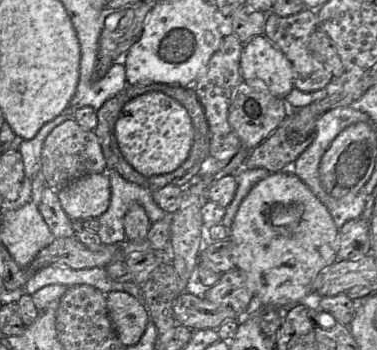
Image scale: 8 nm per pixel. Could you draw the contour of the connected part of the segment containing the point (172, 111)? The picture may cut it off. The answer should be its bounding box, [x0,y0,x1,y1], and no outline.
[115,91,194,178]

